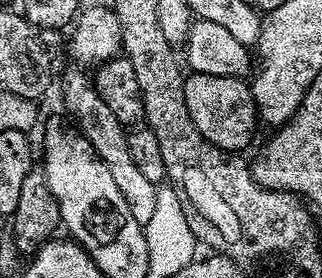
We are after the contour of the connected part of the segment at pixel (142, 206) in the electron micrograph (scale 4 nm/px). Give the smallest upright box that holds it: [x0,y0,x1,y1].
[64,72,157,225]

